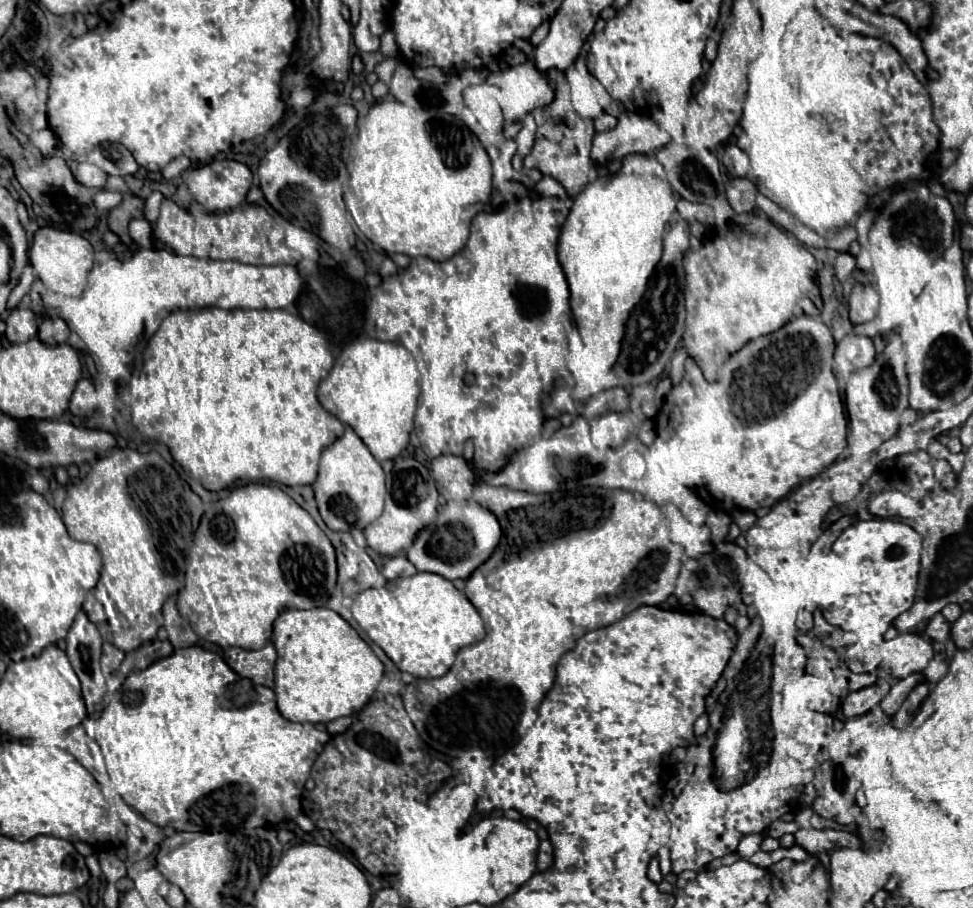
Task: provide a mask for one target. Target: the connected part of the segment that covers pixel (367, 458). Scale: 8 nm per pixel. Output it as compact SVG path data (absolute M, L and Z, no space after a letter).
M347 425L343 437L323 451L319 477L313 483L315 501L325 525L333 531L363 529L371 519L379 517L385 499L385 473L379 461L371 455L367 445Z

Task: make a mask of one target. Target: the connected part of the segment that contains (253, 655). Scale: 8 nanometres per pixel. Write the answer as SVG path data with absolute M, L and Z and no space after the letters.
M273 643L265 645L259 651L231 647L225 653L225 661L241 677L255 681L257 685L273 687L273 669L275 669L275 661L277 661L277 653L275 653Z

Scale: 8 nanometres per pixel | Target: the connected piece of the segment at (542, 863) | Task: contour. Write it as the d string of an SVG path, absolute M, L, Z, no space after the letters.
M541 841L539 845L539 857L537 857L537 871L545 873L551 869L553 865L553 845L549 841Z

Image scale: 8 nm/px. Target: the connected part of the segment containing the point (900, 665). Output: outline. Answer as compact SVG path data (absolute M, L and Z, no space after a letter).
M899 633L881 645L883 669L891 677L907 677L921 673L933 659L933 645L919 633Z

